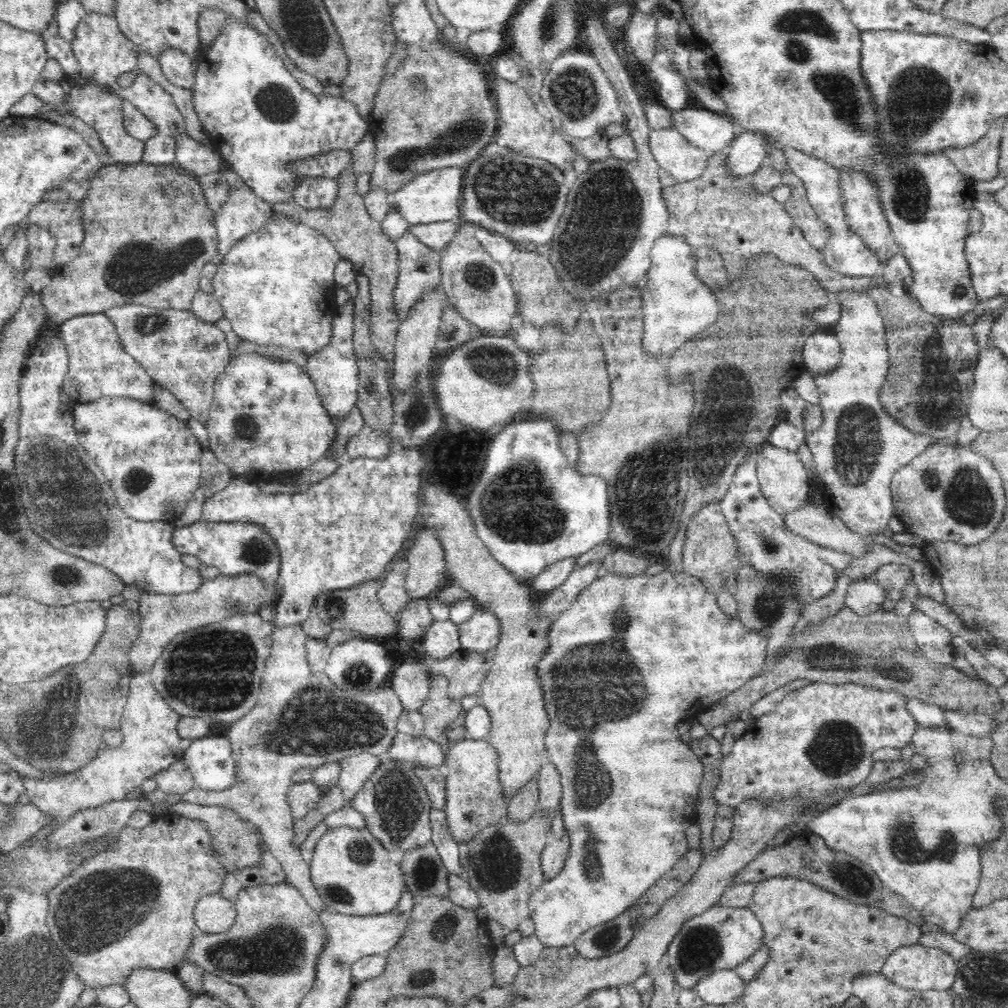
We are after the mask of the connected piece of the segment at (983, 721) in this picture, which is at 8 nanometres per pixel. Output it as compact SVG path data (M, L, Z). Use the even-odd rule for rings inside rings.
M944 709L944 717L946 717L947 728L952 731L958 740L966 736L990 737L990 734L996 730L996 719L988 714L964 714L955 710Z

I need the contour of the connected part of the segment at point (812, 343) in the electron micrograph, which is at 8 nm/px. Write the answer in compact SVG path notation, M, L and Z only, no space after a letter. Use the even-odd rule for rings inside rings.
M816 332L806 339L802 359L806 372L813 376L828 374L839 368L841 360L840 343L835 334Z

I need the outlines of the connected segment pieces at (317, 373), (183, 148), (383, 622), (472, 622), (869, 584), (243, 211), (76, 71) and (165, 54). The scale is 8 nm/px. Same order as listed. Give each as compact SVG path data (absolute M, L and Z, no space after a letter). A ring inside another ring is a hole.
M349 296L346 305L339 308L337 317L333 319L330 342L314 355L308 355L308 362L304 367L336 429L343 424L344 418L356 412L357 406L359 365L353 343L354 312L355 300Z
M178 134L176 138L176 160L174 164L183 167L196 177L219 172L222 158L208 143L200 144L190 135Z
M378 578L352 585L347 589L322 592L315 602L317 616L333 629L348 628L369 638L384 637L388 634L396 635L398 618L392 618L387 612L384 612L377 595L382 584L382 578Z
M478 608L470 620L459 624L461 648L470 652L494 650L501 635L500 625L499 616L494 610Z
M866 578L852 582L845 596L845 606L856 614L867 614L880 611L886 600L886 591L874 580Z
M248 185L230 188L228 200L214 216L218 231L218 252L226 256L236 242L264 228L272 214L270 204L256 196Z
M55 18L41 32L41 37L43 38L49 58L54 58L60 63L65 78L68 78L74 86L86 85L89 81L92 84L98 84L98 82L90 80L87 74L81 72L80 63L78 63L73 53L72 45L67 40L64 40L64 37L58 35L58 25L56 25Z
M165 48L161 50L159 57L161 71L164 77L175 86L191 90L194 85L195 68L197 67L197 59L184 54L178 48Z

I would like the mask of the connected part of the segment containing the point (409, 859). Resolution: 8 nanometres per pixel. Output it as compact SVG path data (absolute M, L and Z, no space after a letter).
M432 842L404 852L404 884L413 896L448 896L449 872Z

